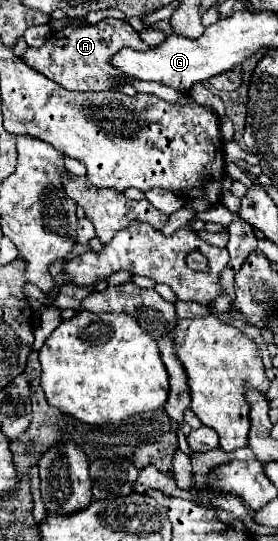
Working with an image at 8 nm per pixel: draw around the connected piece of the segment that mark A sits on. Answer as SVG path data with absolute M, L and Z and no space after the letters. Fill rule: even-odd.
M106 18L98 22L96 26L80 26L80 24L68 24L64 30L54 32L46 40L42 48L28 48L22 56L22 60L34 68L36 72L44 74L46 78L54 80L58 86L66 90L76 90L76 92L104 92L104 90L114 90L120 82L128 78L120 70L114 70L110 66L110 58L122 50L122 48L134 48L134 50L148 50L150 46L142 42L138 32L130 28L128 22Z

